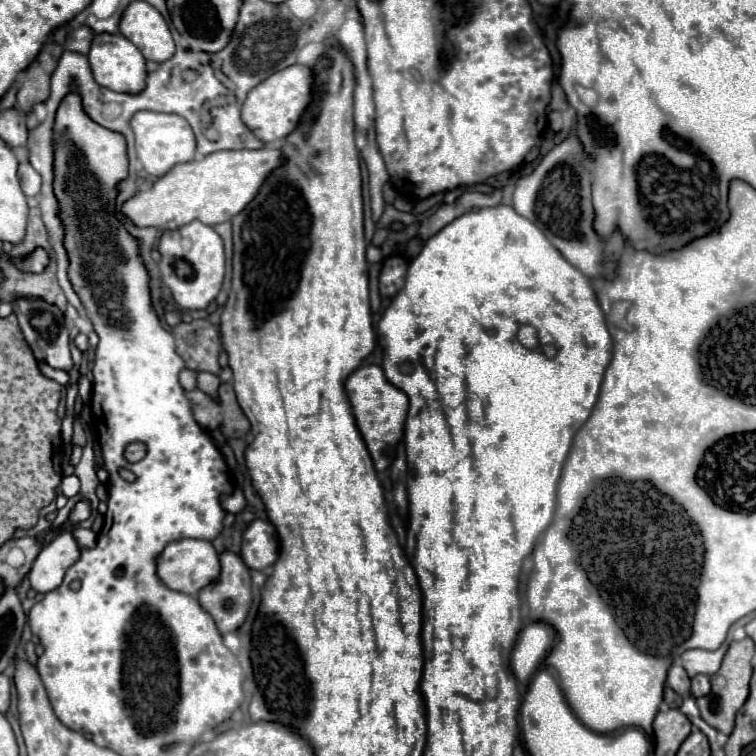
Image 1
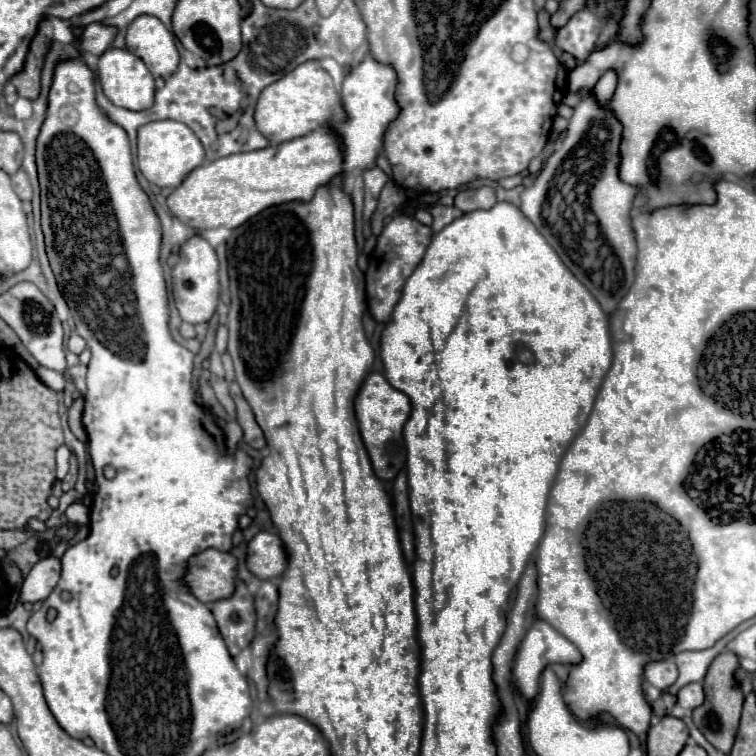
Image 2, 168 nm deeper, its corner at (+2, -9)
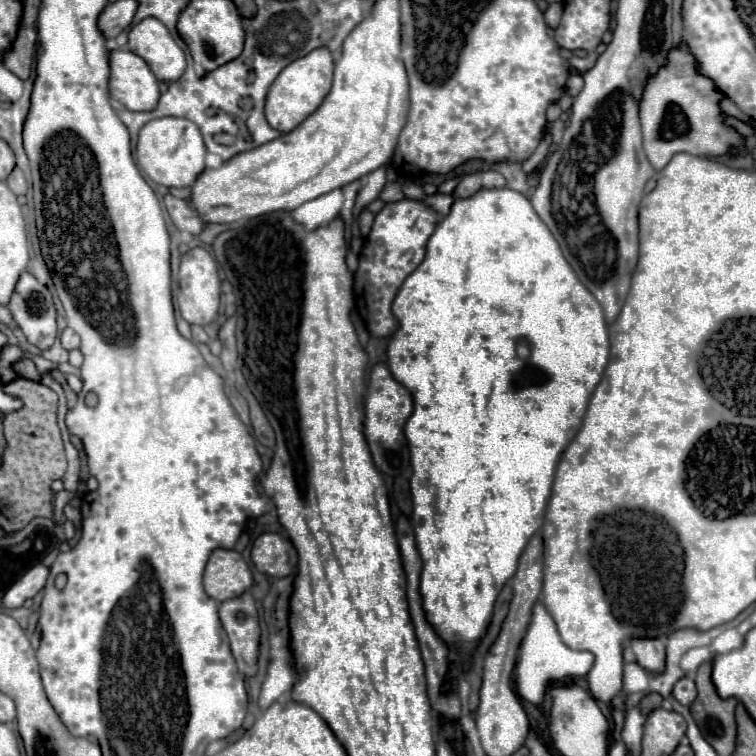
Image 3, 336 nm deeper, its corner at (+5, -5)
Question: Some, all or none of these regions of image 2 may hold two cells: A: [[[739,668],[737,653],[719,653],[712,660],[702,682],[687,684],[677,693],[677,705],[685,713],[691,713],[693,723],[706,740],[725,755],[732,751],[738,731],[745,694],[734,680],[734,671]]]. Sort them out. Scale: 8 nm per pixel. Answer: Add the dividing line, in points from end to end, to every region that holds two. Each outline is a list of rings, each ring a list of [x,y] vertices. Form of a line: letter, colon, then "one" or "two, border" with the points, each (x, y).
A: two, border (701, 682), (704, 695), (703, 702), (690, 712)

